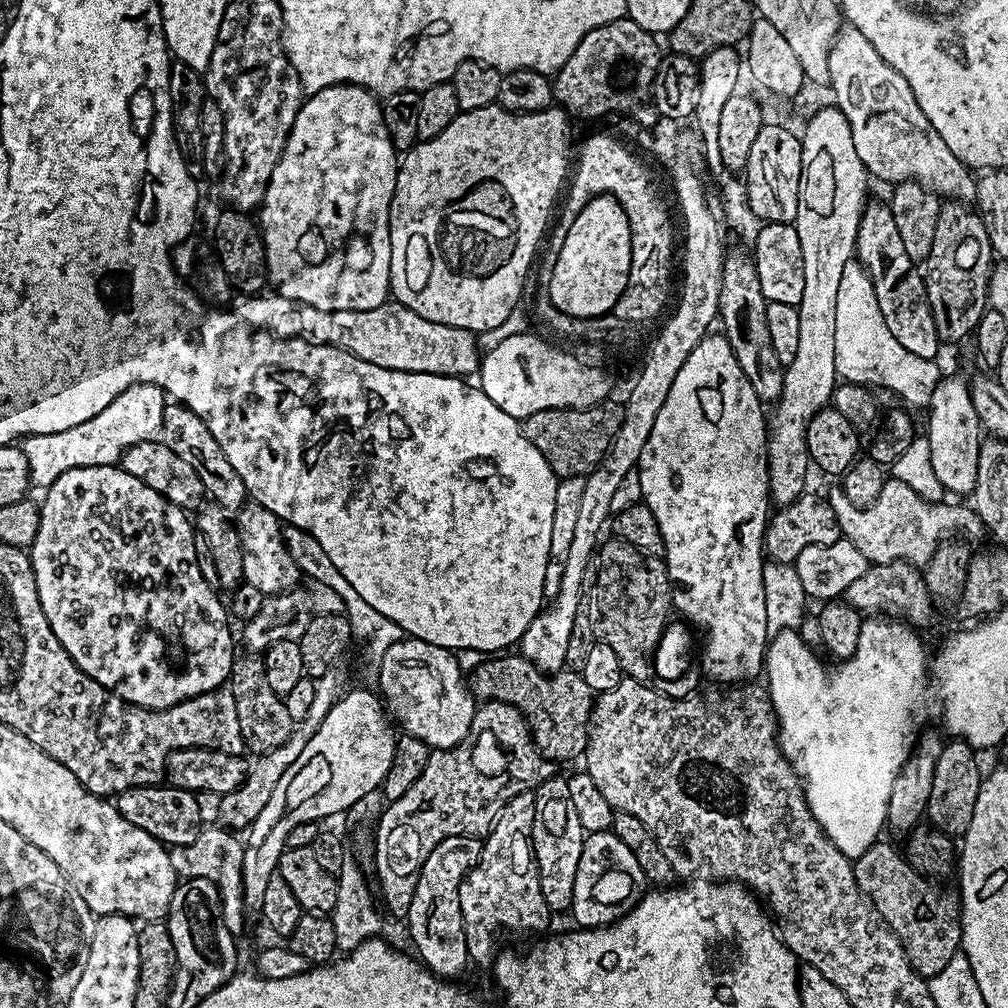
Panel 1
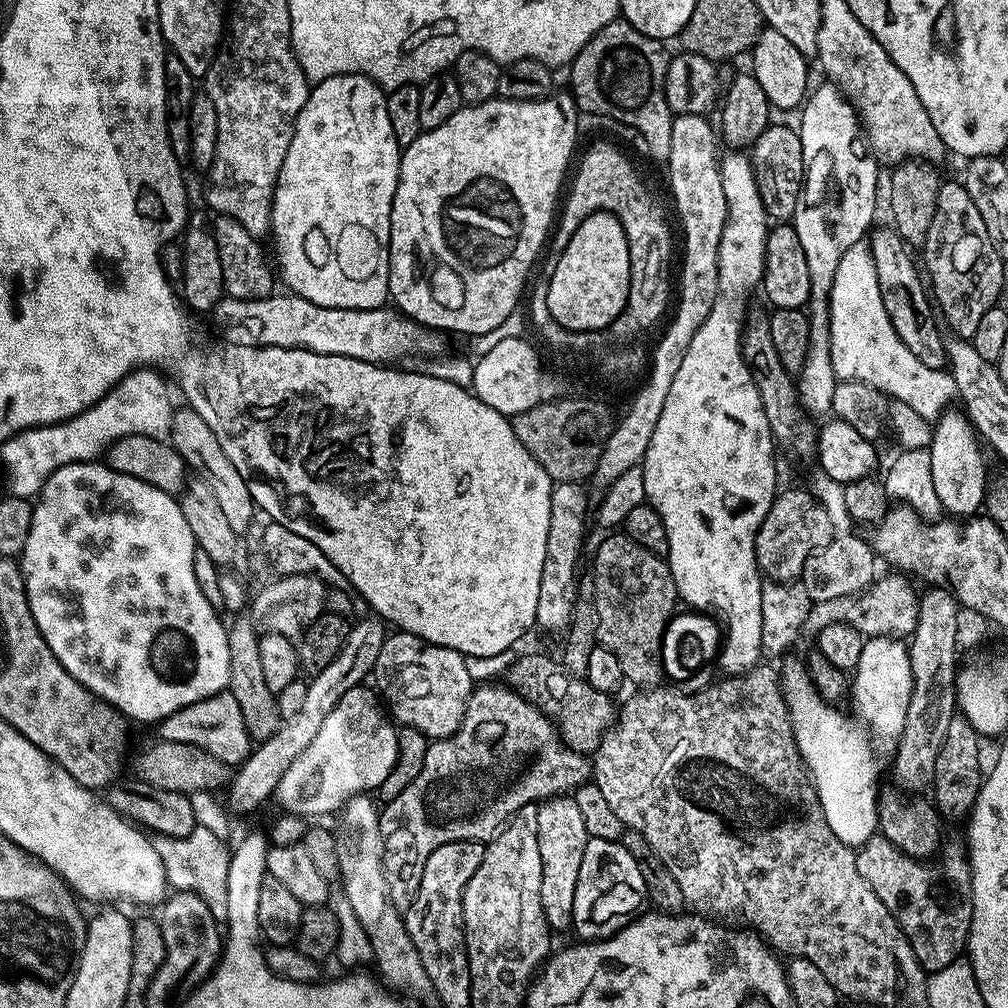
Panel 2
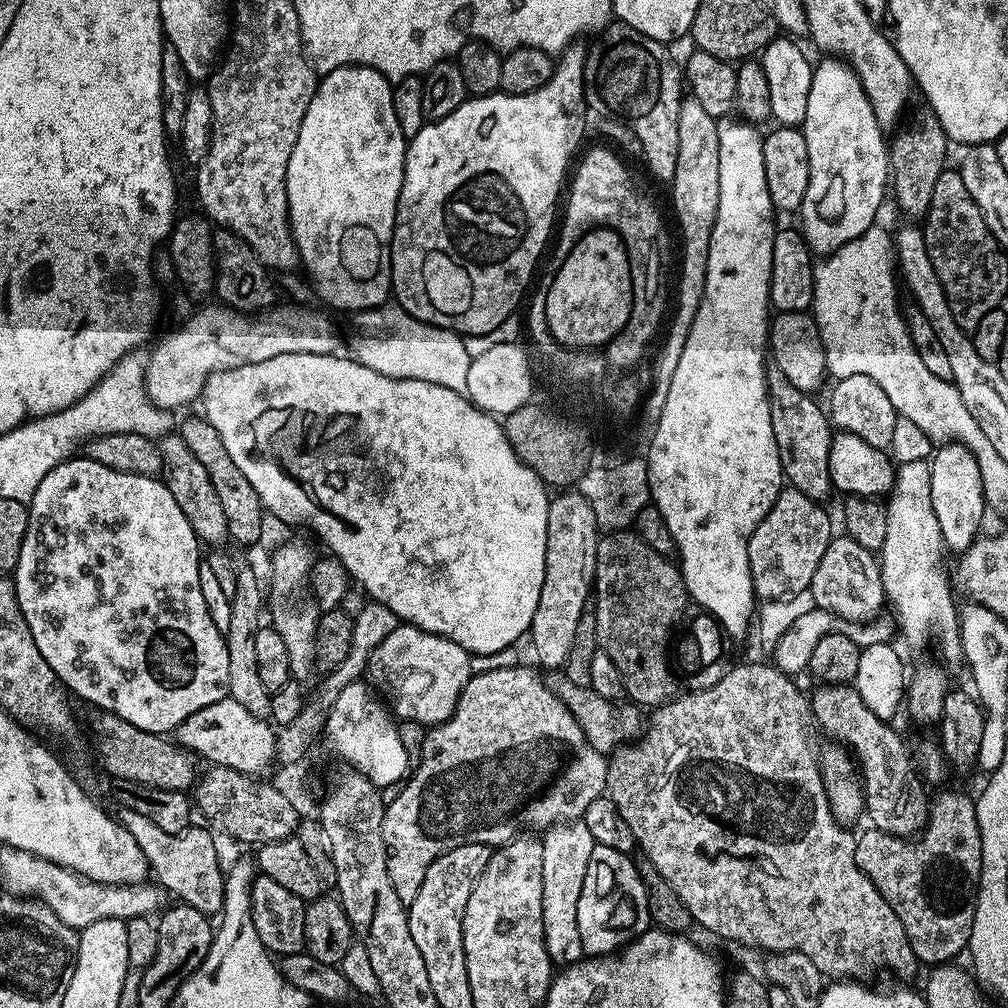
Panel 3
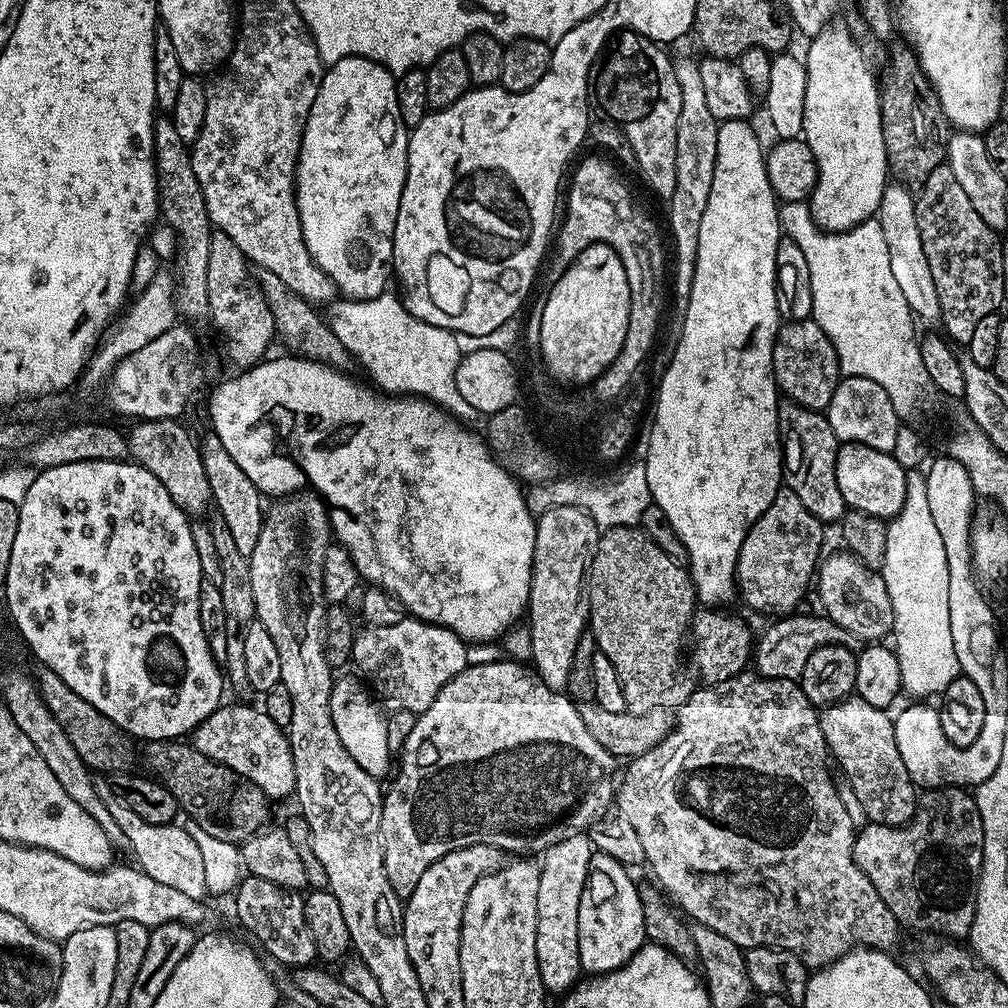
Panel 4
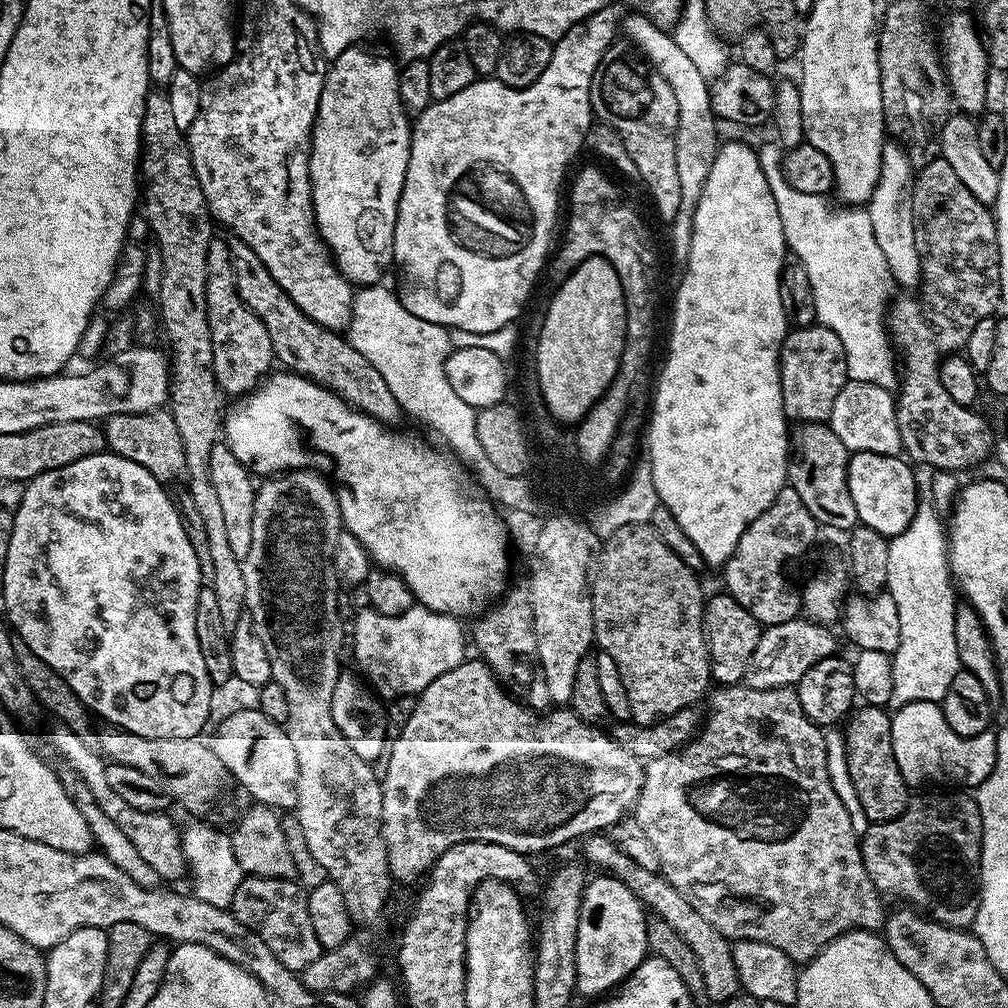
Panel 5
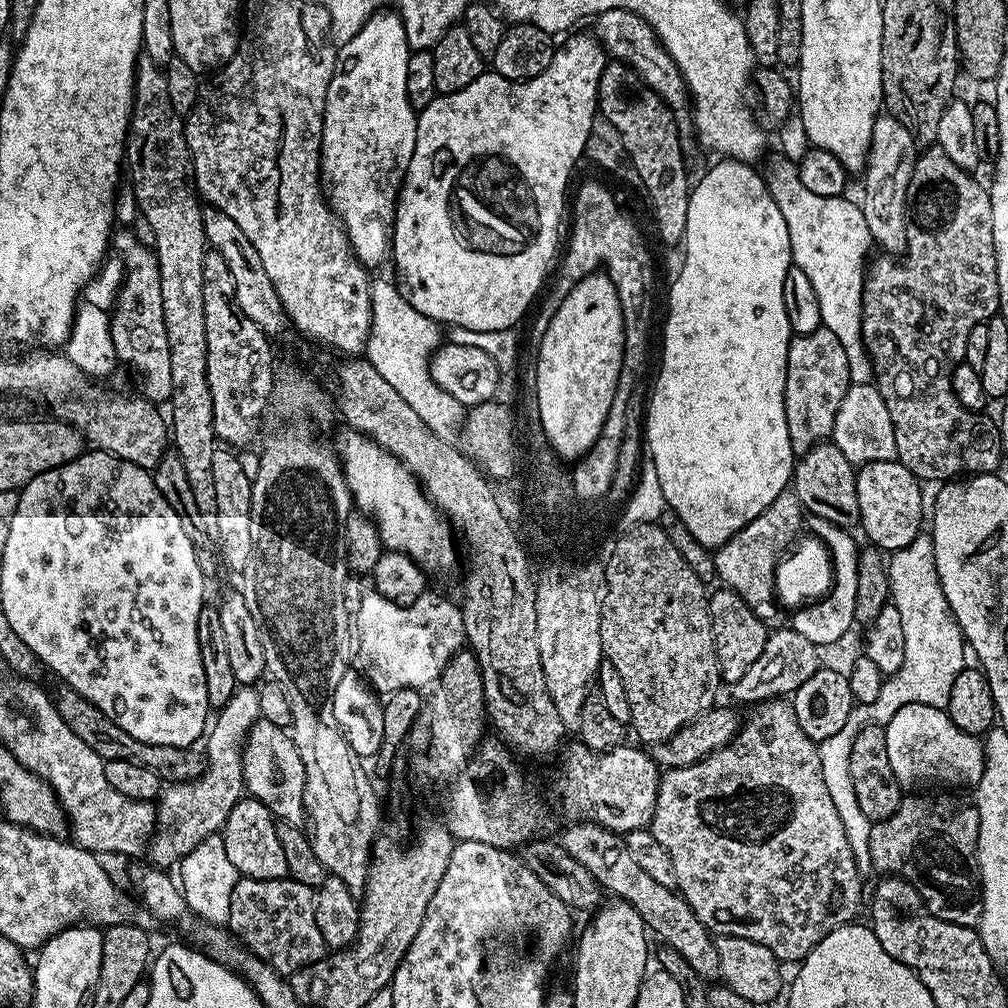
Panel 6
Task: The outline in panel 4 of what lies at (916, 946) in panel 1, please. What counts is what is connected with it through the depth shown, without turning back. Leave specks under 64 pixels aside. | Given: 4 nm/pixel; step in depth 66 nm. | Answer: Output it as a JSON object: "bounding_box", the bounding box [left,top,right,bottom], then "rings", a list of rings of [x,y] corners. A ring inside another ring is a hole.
{"bounding_box":[854,786,984,938],"rings":[[[932,786],[924,791],[918,796],[922,806],[917,807],[915,816],[907,824],[886,826],[869,822],[857,831],[854,862],[858,870],[870,878],[882,902],[890,906],[890,914],[894,914],[894,918],[905,929],[937,932],[940,938],[964,938],[972,930],[976,895],[980,889],[980,871],[984,865],[982,814],[978,814],[975,795],[963,787]]]}

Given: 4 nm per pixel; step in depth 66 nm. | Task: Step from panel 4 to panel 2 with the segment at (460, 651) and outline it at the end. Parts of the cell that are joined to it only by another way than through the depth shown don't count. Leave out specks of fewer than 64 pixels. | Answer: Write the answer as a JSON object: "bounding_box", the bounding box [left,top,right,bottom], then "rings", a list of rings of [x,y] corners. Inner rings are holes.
{"bounding_box":[372,630,474,741],"rings":[[[396,630],[385,635],[372,676],[376,680],[375,691],[382,697],[391,719],[397,725],[418,730],[429,741],[453,736],[462,726],[468,699],[474,691],[464,658],[460,652],[432,644],[409,632]]]}

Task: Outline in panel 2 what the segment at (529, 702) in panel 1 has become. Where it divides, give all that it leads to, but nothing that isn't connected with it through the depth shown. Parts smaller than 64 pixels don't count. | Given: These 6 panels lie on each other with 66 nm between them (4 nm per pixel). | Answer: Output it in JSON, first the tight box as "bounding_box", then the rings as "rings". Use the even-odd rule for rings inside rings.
{"bounding_box":[506,655,618,753],"rings":[[[517,655],[507,670],[506,684],[540,709],[555,724],[560,739],[576,752],[595,753],[618,715],[617,705],[612,705],[613,697],[609,693],[594,690],[588,680],[568,673],[556,658]]]}

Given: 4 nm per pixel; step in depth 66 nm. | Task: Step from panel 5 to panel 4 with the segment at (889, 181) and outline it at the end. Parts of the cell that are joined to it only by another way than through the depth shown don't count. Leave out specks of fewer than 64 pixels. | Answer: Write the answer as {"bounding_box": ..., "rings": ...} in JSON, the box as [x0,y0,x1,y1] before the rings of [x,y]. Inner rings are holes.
{"bounding_box":[878,182,939,321],"rings":[[[900,182],[885,184],[878,219],[886,238],[886,247],[890,250],[892,273],[910,310],[919,319],[921,316],[924,320],[939,321],[938,288],[934,286],[934,276],[930,274],[930,262],[926,262],[926,250],[922,250],[922,234],[918,230],[913,189]]]}

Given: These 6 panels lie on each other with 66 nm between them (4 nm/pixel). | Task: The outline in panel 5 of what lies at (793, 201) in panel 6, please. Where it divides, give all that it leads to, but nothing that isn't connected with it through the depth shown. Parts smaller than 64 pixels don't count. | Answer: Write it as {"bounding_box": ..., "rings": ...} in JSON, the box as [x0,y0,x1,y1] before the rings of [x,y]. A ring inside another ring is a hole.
{"bounding_box":[758,142,898,389],"rings":[[[776,142],[758,148],[762,174],[766,174],[770,194],[774,194],[774,203],[778,205],[778,214],[782,218],[787,251],[806,266],[817,321],[834,330],[842,341],[849,380],[874,382],[874,386],[895,389],[898,368],[896,372],[896,356],[892,353],[894,344],[890,332],[888,336],[884,329],[884,311],[888,308],[894,281],[874,238],[870,214],[860,206],[827,204],[829,201],[823,196],[794,190],[784,173],[784,153],[785,149]]]}

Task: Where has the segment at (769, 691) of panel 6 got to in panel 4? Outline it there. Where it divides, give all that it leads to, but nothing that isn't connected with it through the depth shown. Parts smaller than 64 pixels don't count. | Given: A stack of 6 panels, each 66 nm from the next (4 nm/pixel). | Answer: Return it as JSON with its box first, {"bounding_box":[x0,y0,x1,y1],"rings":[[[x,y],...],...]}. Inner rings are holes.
{"bounding_box":[754,612,855,680],"rings":[[[796,612],[785,617],[779,617],[757,641],[754,650],[754,666],[757,673],[766,677],[795,680],[800,677],[812,653],[822,645],[844,644],[855,645],[855,637],[842,630],[834,621],[823,614],[802,614]]]}

